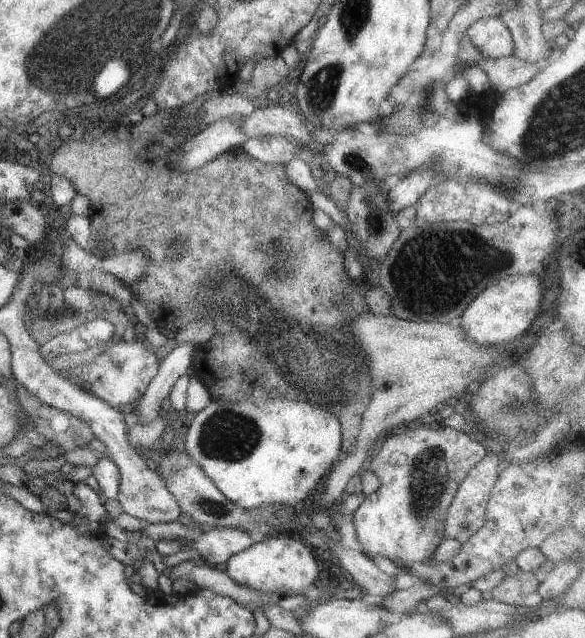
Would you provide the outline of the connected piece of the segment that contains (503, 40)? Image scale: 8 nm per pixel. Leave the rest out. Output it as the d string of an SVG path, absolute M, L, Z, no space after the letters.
M483 17L473 21L464 32L485 59L499 59L513 51L512 38L500 17Z

